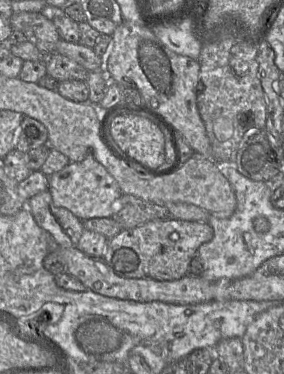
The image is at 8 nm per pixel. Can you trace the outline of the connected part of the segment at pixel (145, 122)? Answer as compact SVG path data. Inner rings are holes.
M118 116L110 124L110 134L123 151L145 165L159 168L165 162L163 130L146 117Z

